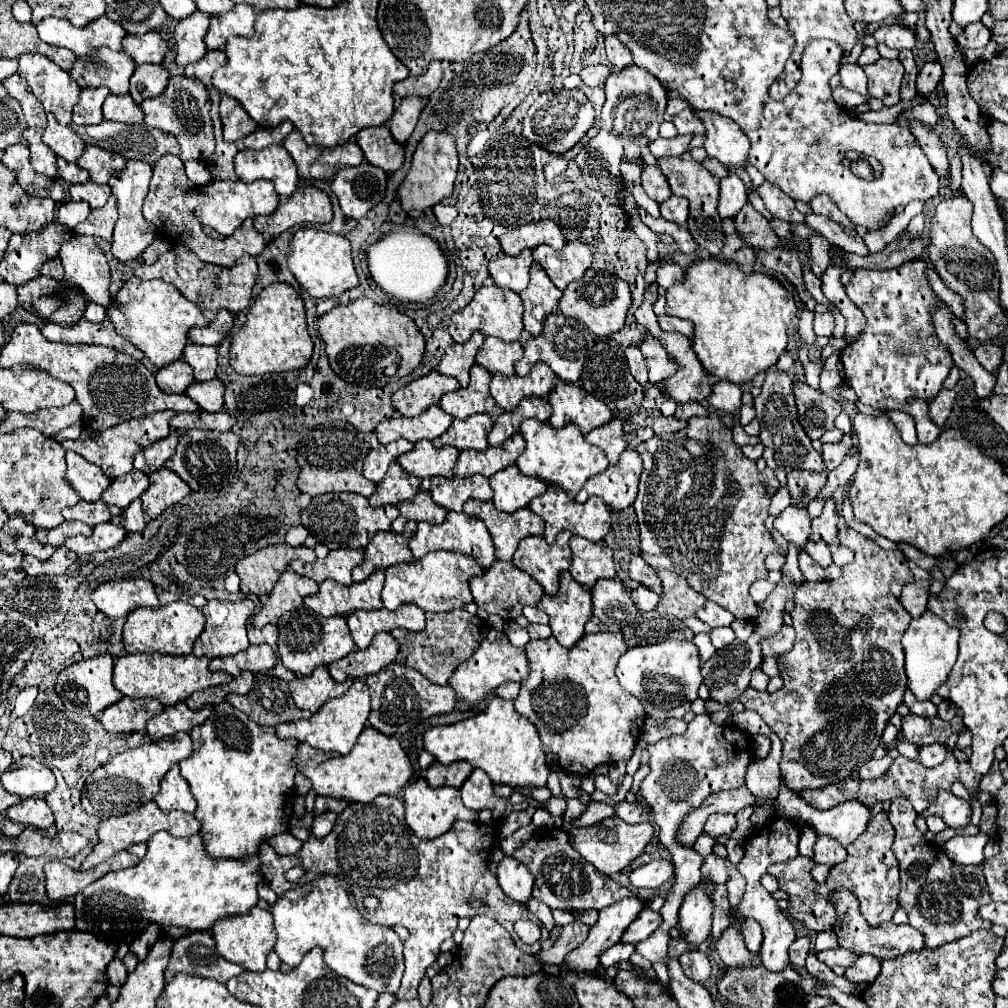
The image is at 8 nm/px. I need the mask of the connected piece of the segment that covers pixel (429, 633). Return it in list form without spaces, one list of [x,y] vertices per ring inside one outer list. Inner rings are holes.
[[[452,610],[446,614],[426,614],[426,628],[422,632],[410,632],[410,630],[392,630],[390,634],[400,644],[400,652],[396,656],[398,664],[404,664],[408,668],[418,670],[434,684],[448,684],[452,672],[474,654],[478,644],[482,642],[484,634],[488,632],[486,622],[474,620],[466,610]]]

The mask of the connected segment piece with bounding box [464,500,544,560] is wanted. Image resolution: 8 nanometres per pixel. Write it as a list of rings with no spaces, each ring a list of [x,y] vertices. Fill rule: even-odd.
[[[468,500],[464,504],[464,512],[480,518],[488,526],[498,560],[512,560],[512,554],[516,552],[518,542],[522,538],[532,534],[534,536],[544,534],[544,520],[530,508],[520,508],[518,512],[508,514],[494,508],[492,502]]]

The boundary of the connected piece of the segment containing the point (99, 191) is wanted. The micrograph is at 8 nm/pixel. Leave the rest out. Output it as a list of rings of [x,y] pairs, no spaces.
[[[86,182],[86,184],[74,184],[70,186],[70,198],[80,202],[88,202],[90,208],[102,208],[106,204],[106,200],[110,198],[112,190],[108,184],[94,184],[94,182]]]

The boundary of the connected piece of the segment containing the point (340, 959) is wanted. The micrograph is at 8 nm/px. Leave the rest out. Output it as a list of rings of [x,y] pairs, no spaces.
[[[330,874],[316,876],[312,882],[308,882],[304,886],[296,886],[296,888],[286,890],[270,906],[270,912],[274,916],[274,924],[276,924],[274,928],[278,934],[274,950],[284,964],[298,966],[300,960],[304,958],[304,954],[308,954],[312,948],[320,946],[324,950],[326,964],[336,974],[352,980],[354,984],[362,984],[366,988],[372,988],[376,992],[396,992],[398,990],[398,984],[404,974],[404,954],[402,954],[404,944],[402,944],[400,936],[392,928],[384,928],[384,926],[376,926],[376,924],[368,922],[360,914],[360,910],[356,908],[356,902],[354,902],[350,890],[344,888],[342,880],[338,880],[336,876],[330,876]]]

